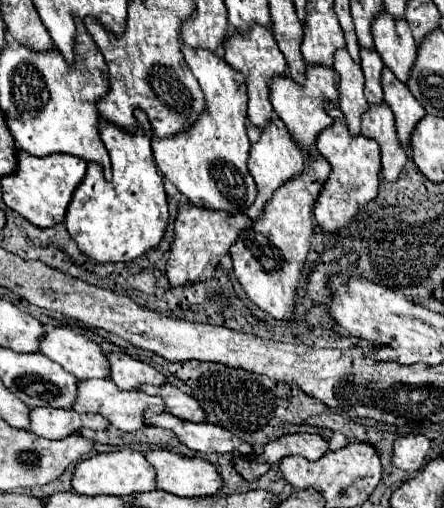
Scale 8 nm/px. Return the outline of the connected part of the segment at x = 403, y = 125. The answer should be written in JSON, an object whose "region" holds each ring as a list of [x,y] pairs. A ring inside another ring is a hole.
{"region":[[[387,67],[383,69],[381,83],[383,83],[383,93],[385,93],[385,103],[391,107],[393,115],[395,115],[399,143],[405,149],[405,153],[409,155],[411,133],[415,131],[415,125],[425,117],[425,111],[419,105],[419,101],[415,101],[415,97],[407,89],[407,85],[401,83],[399,79],[395,79],[395,75]]]}

